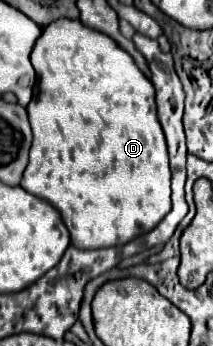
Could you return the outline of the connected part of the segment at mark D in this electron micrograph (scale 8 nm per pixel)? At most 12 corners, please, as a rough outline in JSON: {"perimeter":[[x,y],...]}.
{"perimeter":[[50,23],[20,187],[78,249],[170,211],[154,85]]}

